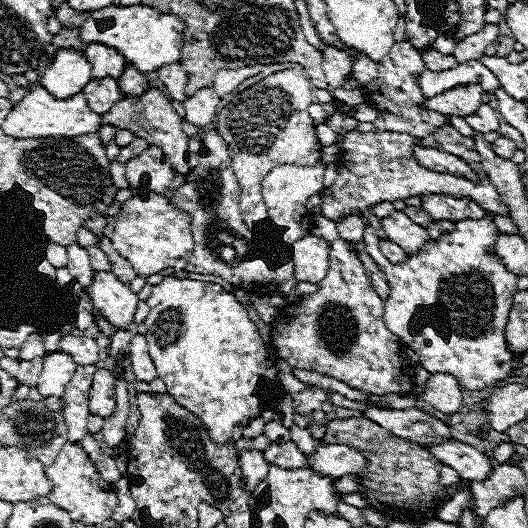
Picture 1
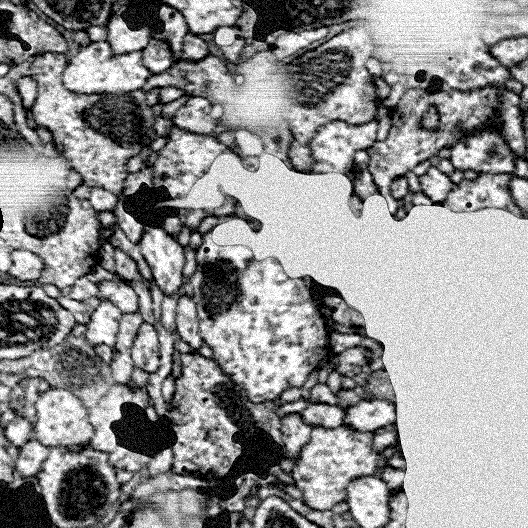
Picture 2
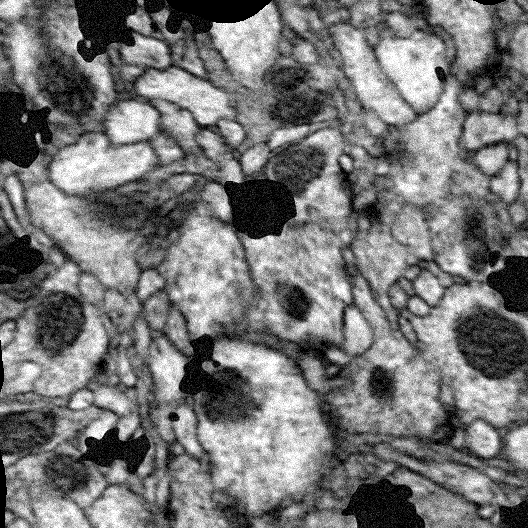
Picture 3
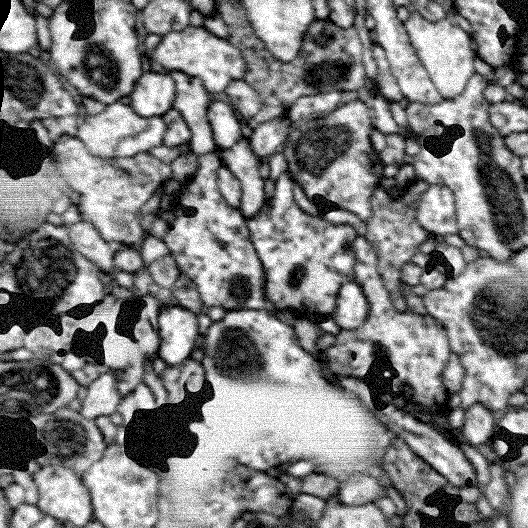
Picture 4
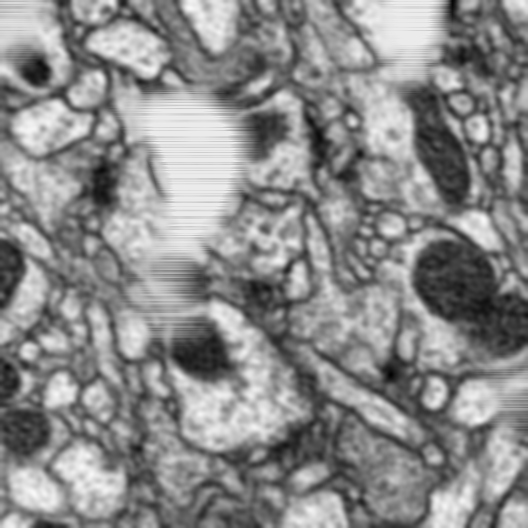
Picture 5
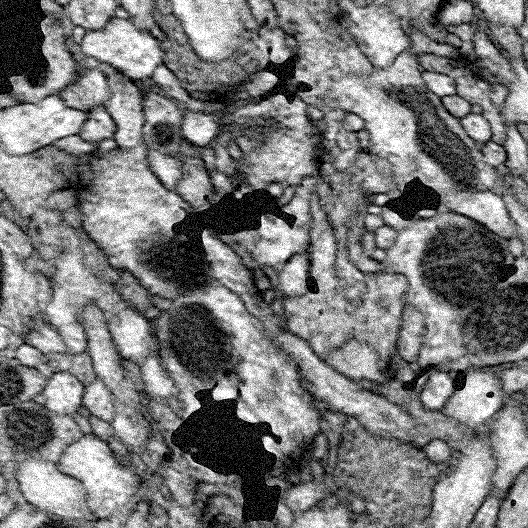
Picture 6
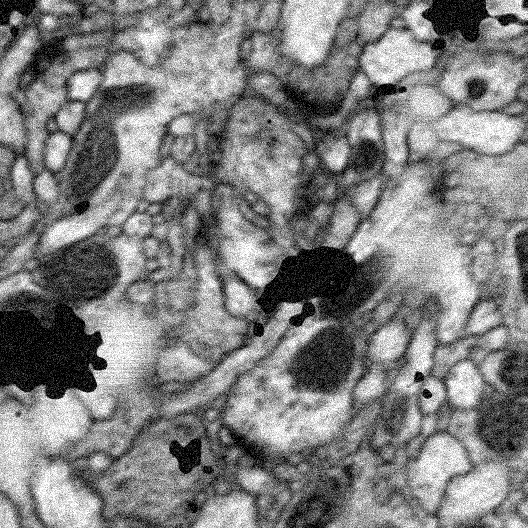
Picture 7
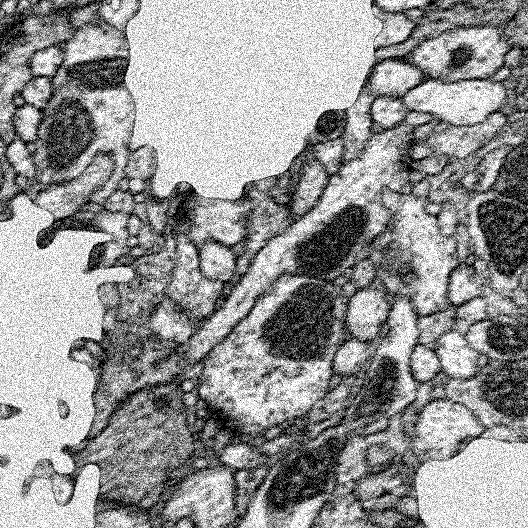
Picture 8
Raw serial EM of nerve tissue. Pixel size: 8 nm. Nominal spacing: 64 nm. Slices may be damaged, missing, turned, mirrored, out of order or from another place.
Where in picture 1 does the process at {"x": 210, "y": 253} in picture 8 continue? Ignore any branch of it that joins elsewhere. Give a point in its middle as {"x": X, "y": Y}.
{"x": 310, "y": 254}

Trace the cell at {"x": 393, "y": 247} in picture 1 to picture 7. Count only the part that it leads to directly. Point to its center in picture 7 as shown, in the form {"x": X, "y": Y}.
{"x": 149, "y": 246}

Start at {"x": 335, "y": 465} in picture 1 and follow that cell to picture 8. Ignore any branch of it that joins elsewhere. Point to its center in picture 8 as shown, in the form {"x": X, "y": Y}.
{"x": 240, "y": 456}

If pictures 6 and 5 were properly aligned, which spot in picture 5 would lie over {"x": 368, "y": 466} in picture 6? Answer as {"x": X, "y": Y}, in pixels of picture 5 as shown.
{"x": 364, "y": 457}

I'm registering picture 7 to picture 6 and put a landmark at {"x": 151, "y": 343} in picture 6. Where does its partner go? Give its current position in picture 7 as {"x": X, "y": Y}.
{"x": 374, "y": 350}

